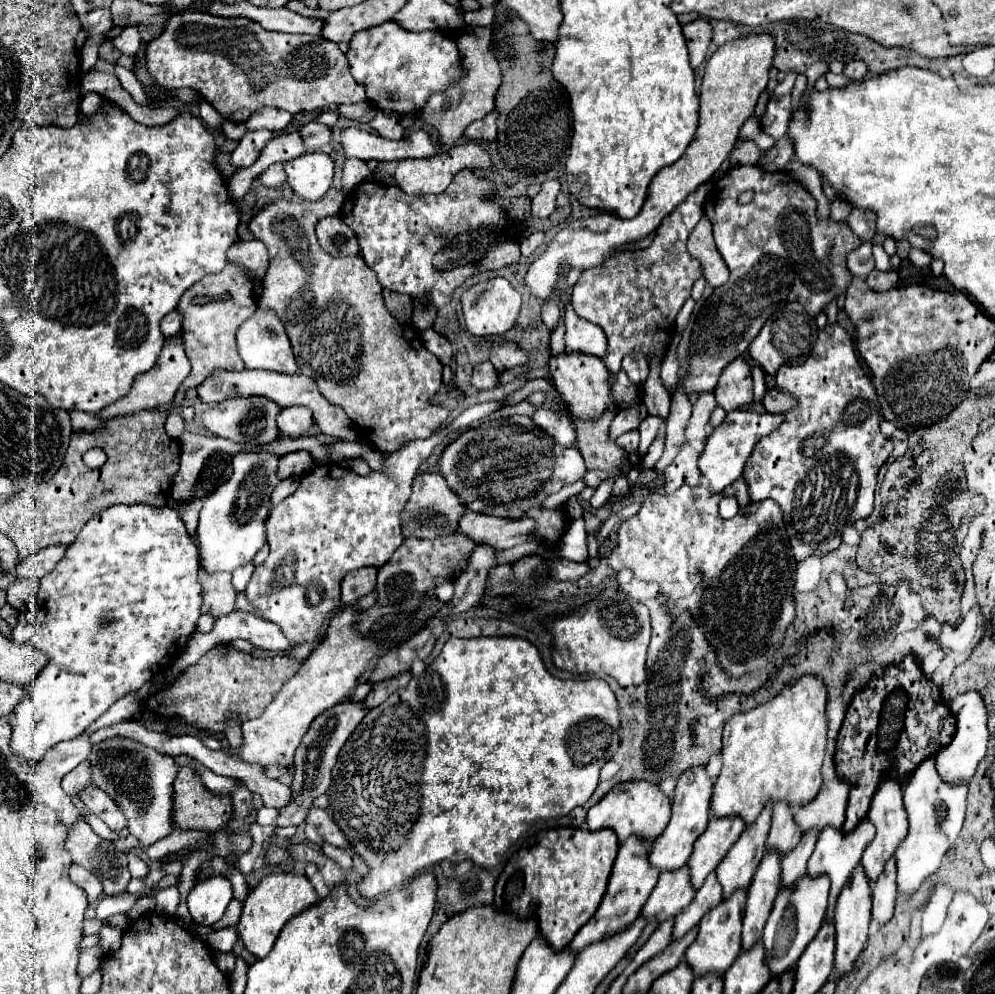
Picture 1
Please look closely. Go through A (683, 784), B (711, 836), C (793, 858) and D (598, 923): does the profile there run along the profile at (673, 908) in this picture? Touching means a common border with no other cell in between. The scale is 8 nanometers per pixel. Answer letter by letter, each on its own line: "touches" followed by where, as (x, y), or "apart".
A: touches (676, 869)
B: touches (689, 877)
C: apart
D: touches (650, 893)

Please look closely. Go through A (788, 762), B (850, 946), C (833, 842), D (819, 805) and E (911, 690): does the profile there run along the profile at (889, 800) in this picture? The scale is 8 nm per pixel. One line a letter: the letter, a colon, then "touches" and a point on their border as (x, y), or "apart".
A: apart
B: touches (865, 872)
C: touches (872, 837)
D: apart
E: touches (878, 787)

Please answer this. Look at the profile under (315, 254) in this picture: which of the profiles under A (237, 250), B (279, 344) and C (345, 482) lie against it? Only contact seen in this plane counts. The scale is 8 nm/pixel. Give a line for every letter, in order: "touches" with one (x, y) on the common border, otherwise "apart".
A: touches (268, 255)
B: touches (285, 333)
C: touches (416, 440)

